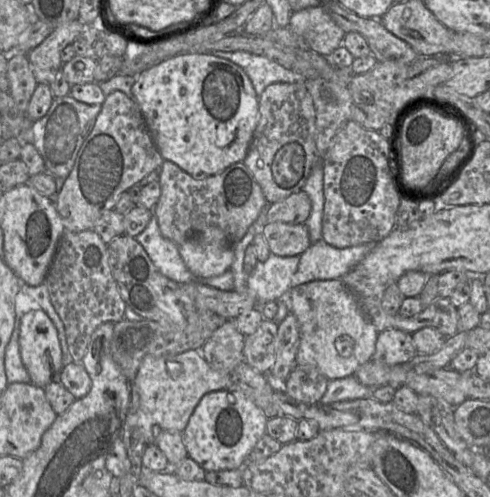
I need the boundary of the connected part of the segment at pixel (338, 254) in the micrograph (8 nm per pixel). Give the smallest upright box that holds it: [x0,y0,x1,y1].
[290,238,375,287]

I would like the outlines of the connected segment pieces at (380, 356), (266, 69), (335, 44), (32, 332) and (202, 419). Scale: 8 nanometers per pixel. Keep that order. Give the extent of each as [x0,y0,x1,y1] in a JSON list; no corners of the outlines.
[[373,329,417,366],[203,51,303,95],[289,6,346,57],[19,310,63,387],[182,390,268,472]]

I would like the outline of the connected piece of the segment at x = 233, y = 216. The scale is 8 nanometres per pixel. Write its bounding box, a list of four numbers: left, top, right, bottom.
[153,160,269,246]

